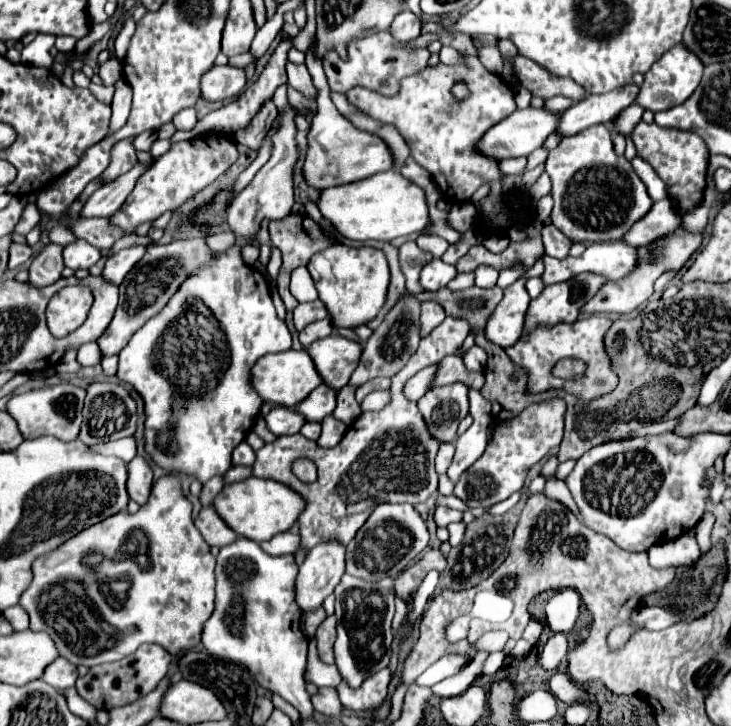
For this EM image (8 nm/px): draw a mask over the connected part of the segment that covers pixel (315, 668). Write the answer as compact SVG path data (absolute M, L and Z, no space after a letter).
M312 638L310 644L308 644L308 664L304 673L304 679L306 682L311 682L322 687L334 687L336 688L340 684L340 674L338 674L338 668L334 664L324 664L320 658L318 658L318 650L316 650L316 640Z

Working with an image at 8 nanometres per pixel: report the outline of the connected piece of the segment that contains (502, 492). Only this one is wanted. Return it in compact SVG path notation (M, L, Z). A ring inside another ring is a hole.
M550 398L528 406L520 416L496 424L486 452L460 476L454 494L468 504L468 508L488 508L506 500L524 486L530 466L554 454L562 442L564 430L564 400Z

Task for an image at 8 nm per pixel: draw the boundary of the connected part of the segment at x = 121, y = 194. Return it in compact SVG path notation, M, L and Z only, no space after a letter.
M136 162L136 166L132 170L128 170L126 174L118 176L116 182L108 182L102 188L98 188L90 196L90 200L84 204L82 216L110 216L110 214L114 214L122 206L122 202L128 198L128 194L132 192L138 178L148 168L150 168L150 164Z

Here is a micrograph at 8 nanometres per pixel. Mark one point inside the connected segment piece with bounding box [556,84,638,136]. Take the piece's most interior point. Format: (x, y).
(595, 109)

